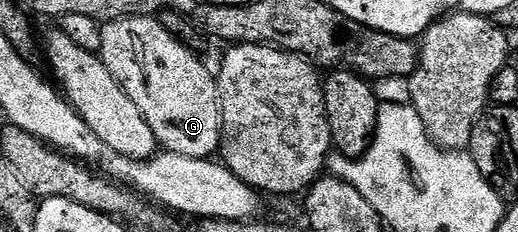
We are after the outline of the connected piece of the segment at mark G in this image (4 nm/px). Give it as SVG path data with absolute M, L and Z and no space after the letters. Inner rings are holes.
M155 17L123 18L103 23L101 30L101 48L99 56L104 67L118 80L118 84L138 104L138 112L146 116L146 124L154 132L157 143L169 154L181 154L191 158L212 158L220 148L220 101L213 71L208 71L199 62L193 51L187 50Z

